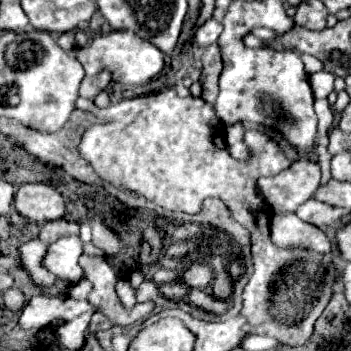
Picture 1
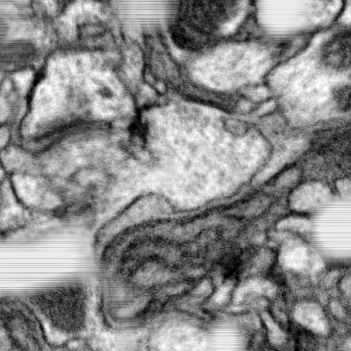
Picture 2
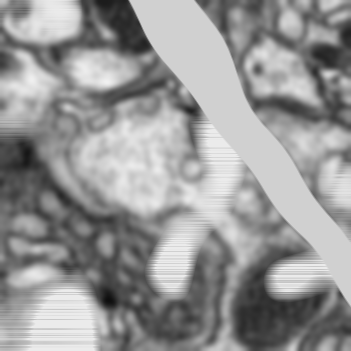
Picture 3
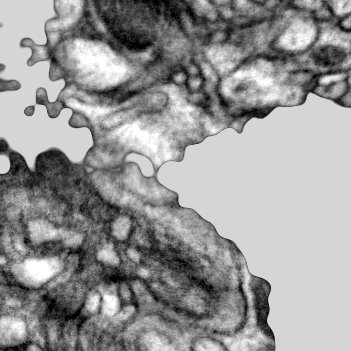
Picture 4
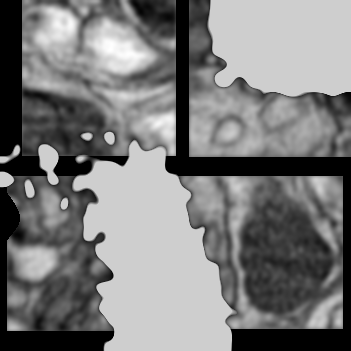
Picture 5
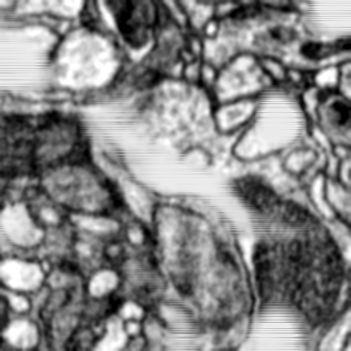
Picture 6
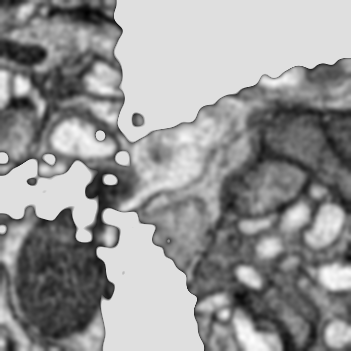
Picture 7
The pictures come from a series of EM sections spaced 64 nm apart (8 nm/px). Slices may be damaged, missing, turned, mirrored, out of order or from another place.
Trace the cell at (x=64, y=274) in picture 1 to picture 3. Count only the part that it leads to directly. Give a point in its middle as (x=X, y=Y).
(x=38, y=273)

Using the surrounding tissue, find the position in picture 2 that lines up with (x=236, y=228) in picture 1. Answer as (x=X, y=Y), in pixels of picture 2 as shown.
(x=115, y=226)

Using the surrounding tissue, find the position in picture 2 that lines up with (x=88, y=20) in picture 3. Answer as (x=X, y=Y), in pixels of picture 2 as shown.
(x=251, y=9)

